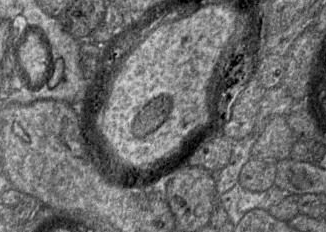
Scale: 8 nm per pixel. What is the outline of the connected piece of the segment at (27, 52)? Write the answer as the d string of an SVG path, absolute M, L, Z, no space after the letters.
M31 33L19 48L19 64L25 70L30 81L40 83L46 80L49 57L38 36Z

